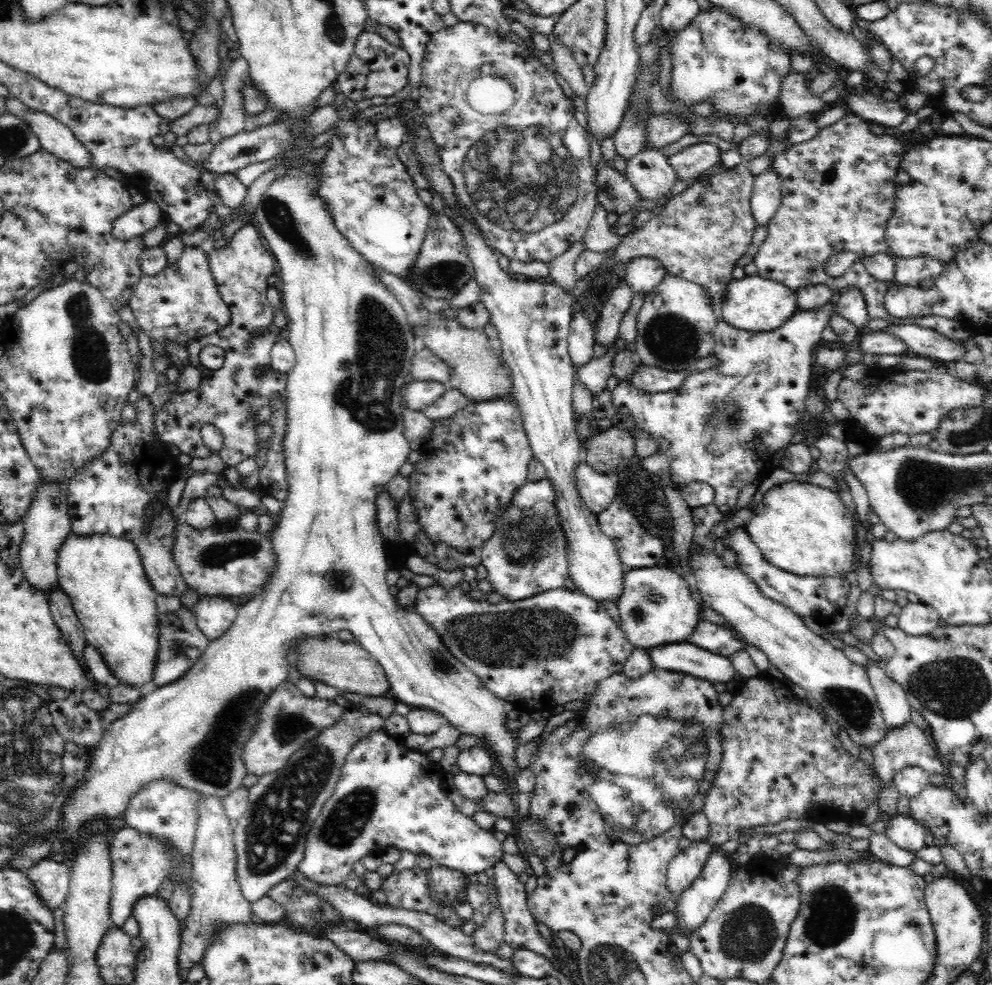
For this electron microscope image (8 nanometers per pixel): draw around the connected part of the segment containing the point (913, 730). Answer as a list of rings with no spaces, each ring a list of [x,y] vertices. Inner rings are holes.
[[[906,719],[899,727],[887,727],[885,733],[871,746],[871,752],[876,772],[882,777],[882,786],[883,781],[888,782],[901,768],[908,765],[919,766],[930,774],[942,777],[948,774],[948,768],[944,768],[935,748],[911,719]]]

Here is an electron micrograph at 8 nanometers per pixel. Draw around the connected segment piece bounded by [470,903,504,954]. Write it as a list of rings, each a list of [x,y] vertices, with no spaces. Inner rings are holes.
[[[494,903],[492,914],[487,922],[474,930],[471,936],[470,941],[474,951],[490,954],[499,948],[504,942],[504,920],[498,905]]]

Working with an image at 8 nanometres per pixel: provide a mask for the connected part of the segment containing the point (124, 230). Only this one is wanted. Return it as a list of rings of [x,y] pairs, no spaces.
[[[149,199],[134,205],[128,212],[117,218],[113,224],[113,235],[118,240],[142,237],[146,232],[154,230],[163,221],[160,209]]]

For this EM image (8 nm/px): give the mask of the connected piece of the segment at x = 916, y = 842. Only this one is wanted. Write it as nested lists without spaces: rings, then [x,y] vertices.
[[[912,814],[893,815],[884,834],[904,850],[916,852],[925,846],[924,829]]]

